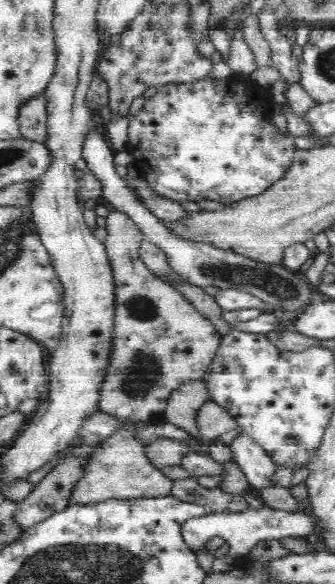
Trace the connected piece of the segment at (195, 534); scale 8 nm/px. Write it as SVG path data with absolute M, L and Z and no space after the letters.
M270 507L252 508L239 513L207 513L188 519L182 525L182 538L191 550L199 550L214 536L223 538L229 544L230 556L236 561L246 559L252 547L262 540L280 540L281 538L306 538L315 533L313 517L298 511L278 510Z

